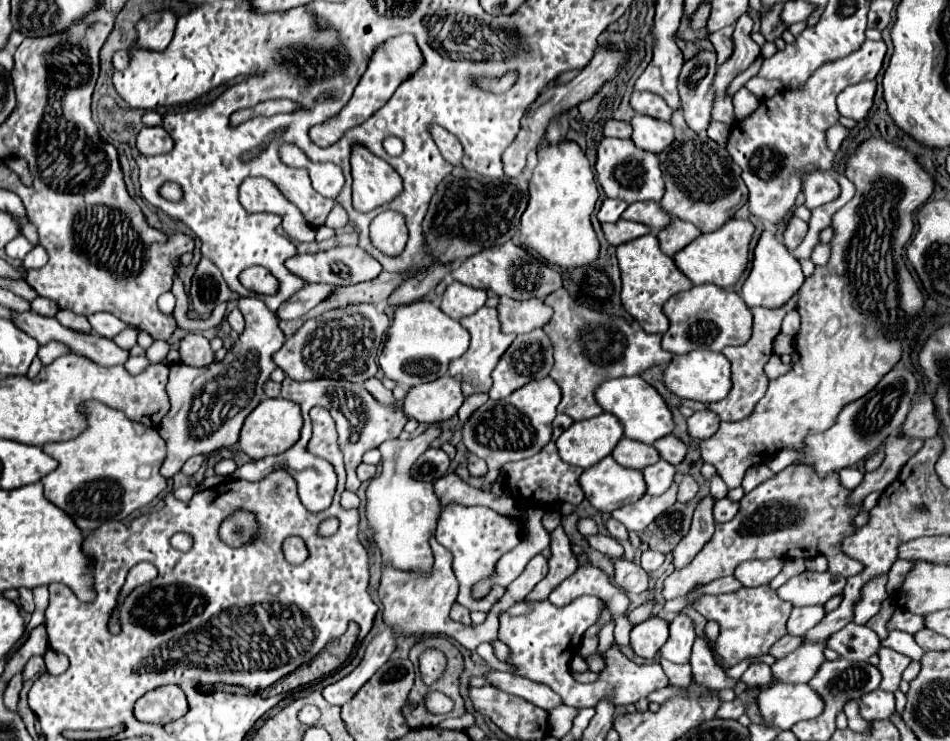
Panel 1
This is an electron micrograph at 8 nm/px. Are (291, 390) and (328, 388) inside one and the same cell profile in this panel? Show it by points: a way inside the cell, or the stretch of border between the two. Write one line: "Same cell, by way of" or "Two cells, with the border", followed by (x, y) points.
Same cell, by way of (312, 389)

